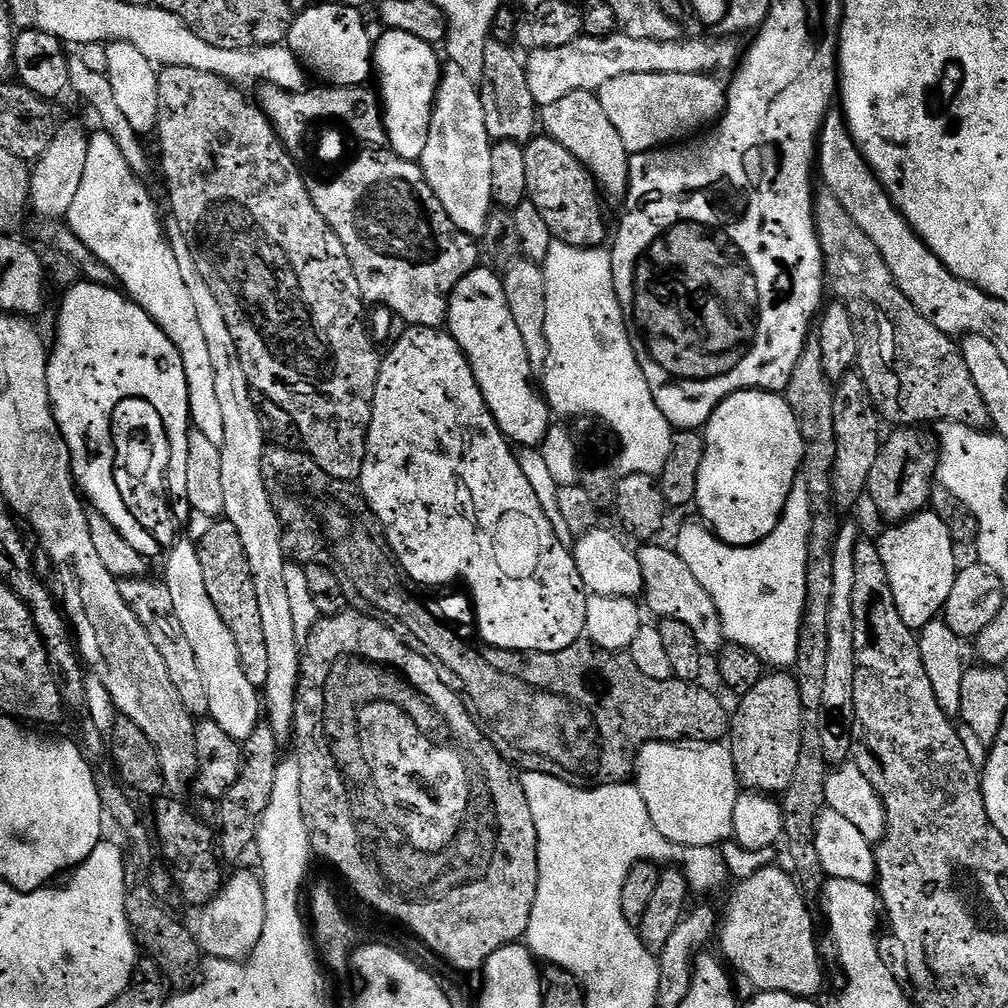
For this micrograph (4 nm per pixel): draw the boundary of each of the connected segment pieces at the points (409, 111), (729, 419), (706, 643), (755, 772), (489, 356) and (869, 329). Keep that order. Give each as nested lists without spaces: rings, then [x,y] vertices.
[[[391,30],[381,33],[374,44],[374,72],[378,80],[380,76],[378,99],[382,105],[384,129],[388,135],[387,147],[404,160],[419,161],[422,150],[426,150],[442,63],[436,57],[437,49],[422,42],[422,38],[414,38],[414,34]]]
[[[749,390],[747,392],[736,392],[728,396],[721,404],[712,411],[712,417],[709,418],[706,427],[703,429],[704,437],[704,457],[702,458],[702,470],[698,470],[698,490],[696,491],[695,507],[700,507],[703,523],[716,533],[716,537],[722,542],[732,544],[736,548],[745,548],[751,544],[756,544],[762,538],[766,538],[778,526],[780,515],[784,513],[784,507],[788,501],[790,490],[798,483],[800,474],[800,463],[804,457],[804,443],[802,434],[798,430],[798,422],[790,410],[787,400],[783,395],[775,392],[762,392],[759,390]]]
[[[660,542],[645,543],[643,547],[641,547],[644,549],[639,549],[639,551],[636,552],[638,566],[642,570],[642,582],[644,583],[644,591],[642,593],[643,603],[646,605],[646,608],[646,603],[648,603],[649,610],[652,611],[653,614],[656,615],[656,618],[659,618],[660,620],[677,620],[678,622],[686,622],[686,626],[690,626],[690,630],[692,631],[692,633],[694,633],[694,638],[698,638],[698,646],[701,650],[703,650],[705,653],[719,653],[720,649],[724,647],[726,641],[724,639],[724,631],[722,630],[722,622],[718,618],[718,608],[714,606],[714,598],[710,598],[710,594],[706,594],[706,589],[704,589],[704,587],[702,586],[702,582],[698,582],[698,578],[694,578],[694,573],[691,572],[690,566],[686,566],[686,562],[682,562],[682,558],[677,552],[675,552],[671,547],[663,548],[662,545],[656,543]]]
[[[784,670],[769,671],[748,692],[739,697],[740,705],[730,716],[730,747],[734,758],[736,777],[747,791],[761,794],[783,794],[794,778],[794,769],[798,767],[800,749],[800,727],[802,726],[802,698],[798,694],[798,682],[795,675]]]
[[[477,266],[470,274],[466,274],[466,278],[462,278],[462,282],[458,282],[448,300],[446,328],[467,356],[474,378],[482,390],[482,398],[490,414],[494,414],[494,422],[500,427],[504,437],[520,448],[536,448],[546,438],[554,416],[543,391],[538,387],[537,377],[530,366],[530,358],[526,358],[522,333],[518,330],[518,325],[510,314],[510,306],[506,302],[503,279],[484,267]]]
[[[820,190],[815,193],[812,216],[816,220],[816,233],[824,255],[824,271],[831,295],[833,292],[836,295],[833,297],[844,304],[850,314],[850,322],[858,338],[858,371],[870,390],[872,405],[878,409],[881,417],[887,423],[889,420],[892,426],[935,426],[941,422],[954,422],[987,429],[990,421],[986,402],[982,402],[982,394],[978,394],[978,386],[974,386],[974,378],[970,378],[960,344],[938,330],[938,326],[934,326],[934,322],[922,315],[914,302],[910,302],[910,298],[898,290],[898,282],[894,282],[894,274],[890,274],[886,260],[882,254],[878,254],[878,246],[874,246],[874,242],[870,242],[870,237],[862,231],[862,226],[858,226],[858,222],[846,214],[842,202],[838,202],[832,192]]]

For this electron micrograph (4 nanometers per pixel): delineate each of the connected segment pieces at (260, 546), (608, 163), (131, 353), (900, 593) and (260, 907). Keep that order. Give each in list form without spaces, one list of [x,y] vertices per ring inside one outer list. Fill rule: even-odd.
[[[169,219],[166,224],[168,245],[174,250],[174,258],[178,258],[178,270],[190,290],[190,299],[198,309],[198,322],[202,325],[202,335],[206,337],[206,347],[210,353],[210,363],[214,369],[214,387],[218,402],[222,406],[222,438],[220,453],[222,454],[222,495],[224,497],[224,516],[238,530],[238,538],[242,538],[242,550],[246,550],[246,562],[250,562],[250,574],[254,582],[254,595],[258,597],[258,611],[262,617],[262,635],[266,637],[266,655],[270,661],[270,671],[266,677],[266,686],[262,690],[262,712],[266,723],[281,742],[291,741],[294,733],[294,710],[296,695],[300,685],[300,658],[302,642],[296,637],[294,618],[290,611],[290,594],[286,591],[286,559],[284,543],[281,538],[280,519],[270,502],[270,494],[266,490],[266,482],[262,474],[262,458],[266,447],[266,437],[260,421],[260,409],[254,390],[248,385],[246,370],[242,370],[242,358],[238,358],[238,342],[230,335],[230,326],[226,326],[226,317],[222,315],[222,306],[218,306],[218,298],[214,298],[214,290],[206,286],[206,278],[198,270],[194,262],[194,254],[190,254],[190,246],[186,242],[186,234],[182,234],[182,226]]]
[[[575,92],[566,94],[558,102],[550,102],[550,106],[542,109],[538,116],[543,131],[558,141],[587,172],[591,172],[603,199],[623,202],[628,197],[628,158],[626,146],[622,146],[622,138],[618,138],[618,130],[610,123],[606,110],[602,110],[599,95],[594,92]]]
[[[81,282],[67,289],[63,296],[60,321],[56,324],[56,345],[51,345],[48,357],[48,389],[52,413],[70,450],[72,475],[76,478],[76,486],[83,499],[95,511],[110,518],[110,526],[114,526],[114,530],[118,530],[118,534],[122,534],[122,538],[126,538],[126,542],[130,542],[138,554],[155,558],[162,544],[153,533],[154,518],[138,516],[130,502],[140,485],[149,483],[148,468],[156,468],[160,464],[158,487],[162,494],[162,507],[167,513],[166,522],[170,522],[174,530],[185,527],[190,512],[186,498],[186,450],[190,417],[186,370],[182,370],[182,358],[174,342],[166,338],[150,314],[129,300],[123,291],[103,284]],[[143,428],[157,428],[160,431],[160,444],[164,447],[160,452],[161,460],[152,448],[132,448],[130,441],[120,441],[120,436],[140,432]]]
[[[934,511],[918,512],[907,520],[888,526],[878,539],[878,547],[882,554],[882,566],[886,566],[890,590],[894,590],[894,606],[898,606],[902,622],[913,630],[924,628],[943,613],[958,571],[958,548],[948,524],[942,522]]]
[[[236,872],[233,876],[231,873],[220,887],[220,893],[199,913],[198,939],[205,957],[243,961],[251,957],[254,946],[258,946],[258,938],[262,938],[262,926],[266,922],[266,898],[261,877],[252,872]]]

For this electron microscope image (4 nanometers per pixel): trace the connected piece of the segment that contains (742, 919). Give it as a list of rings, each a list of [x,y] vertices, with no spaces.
[[[760,868],[757,872],[752,872],[736,889],[732,892],[732,897],[728,900],[728,913],[723,913],[722,923],[718,928],[718,941],[720,940],[719,955],[726,961],[727,967],[733,973],[741,972],[750,983],[760,992],[785,992],[791,996],[801,998],[819,997],[820,987],[824,984],[824,968],[820,965],[820,954],[816,950],[816,932],[812,929],[812,916],[808,913],[808,904],[805,893],[802,891],[801,885],[794,879],[791,871],[783,872],[780,868]]]

